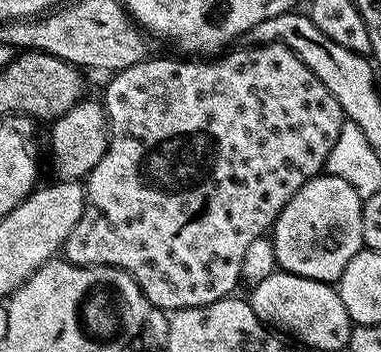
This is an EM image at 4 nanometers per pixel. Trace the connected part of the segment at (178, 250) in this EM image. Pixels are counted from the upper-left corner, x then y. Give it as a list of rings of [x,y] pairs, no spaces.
[[[280,43],[271,45],[254,45],[252,47],[234,48],[234,53],[226,52],[226,57],[218,56],[216,59],[181,59],[185,61],[176,61],[173,57],[156,57],[150,56],[148,59],[135,63],[131,67],[119,70],[118,73],[112,74],[108,78],[109,81],[105,85],[105,97],[103,96],[103,104],[105,114],[109,120],[109,146],[103,155],[103,159],[99,159],[99,163],[95,163],[95,167],[89,172],[88,177],[84,178],[85,186],[85,206],[83,207],[83,215],[79,215],[79,223],[65,239],[63,246],[64,260],[75,263],[76,265],[110,265],[116,269],[122,269],[124,273],[129,273],[139,283],[139,287],[143,291],[143,295],[147,295],[147,299],[151,299],[151,303],[155,307],[166,311],[176,311],[178,309],[194,309],[195,307],[203,307],[215,303],[219,299],[230,296],[234,292],[236,285],[242,284],[241,280],[241,264],[243,263],[243,255],[247,255],[247,247],[251,247],[251,243],[255,243],[255,239],[266,236],[272,230],[275,219],[283,211],[283,207],[287,207],[287,203],[291,203],[291,199],[295,195],[295,191],[299,191],[299,187],[303,187],[303,183],[307,183],[312,177],[318,176],[324,170],[327,155],[331,155],[331,147],[335,147],[335,139],[339,139],[339,131],[344,127],[347,120],[345,112],[339,107],[339,103],[335,99],[335,95],[331,95],[327,91],[327,87],[323,87],[323,83],[319,83],[319,79],[311,70],[299,60],[299,58],[289,50],[289,48]]]

